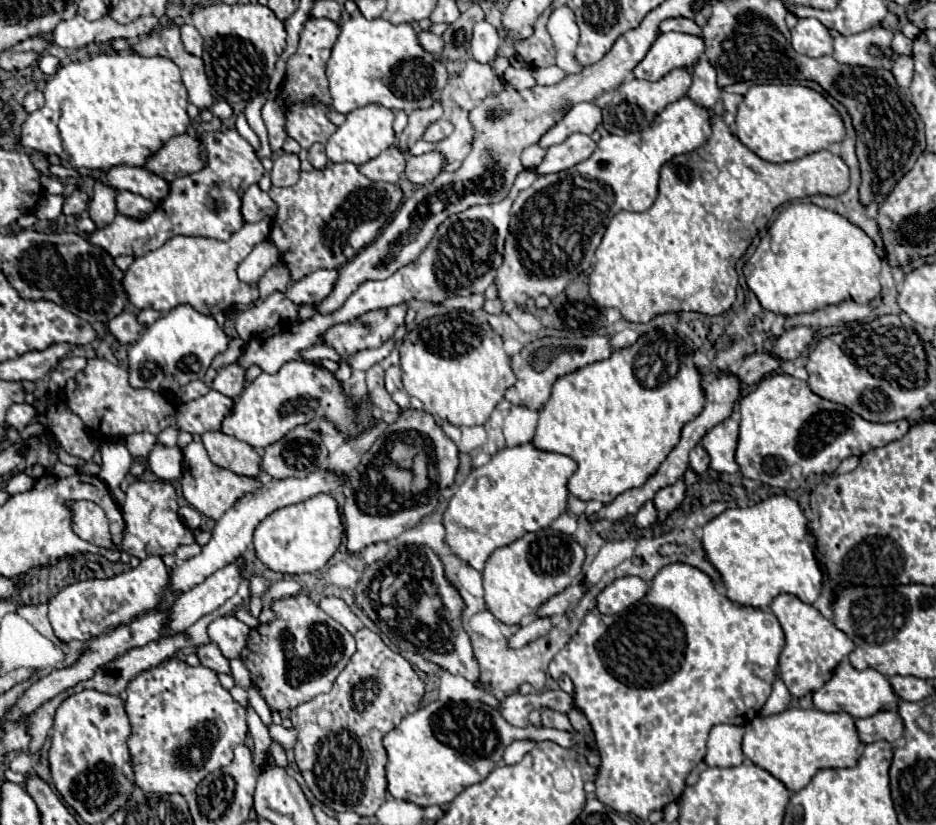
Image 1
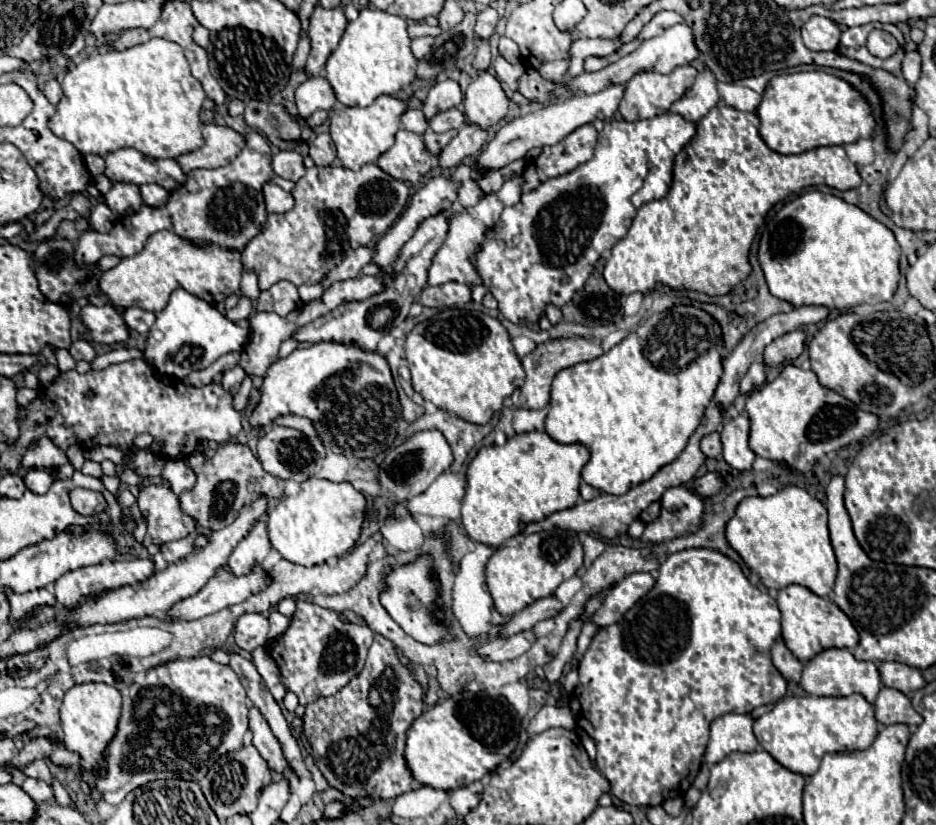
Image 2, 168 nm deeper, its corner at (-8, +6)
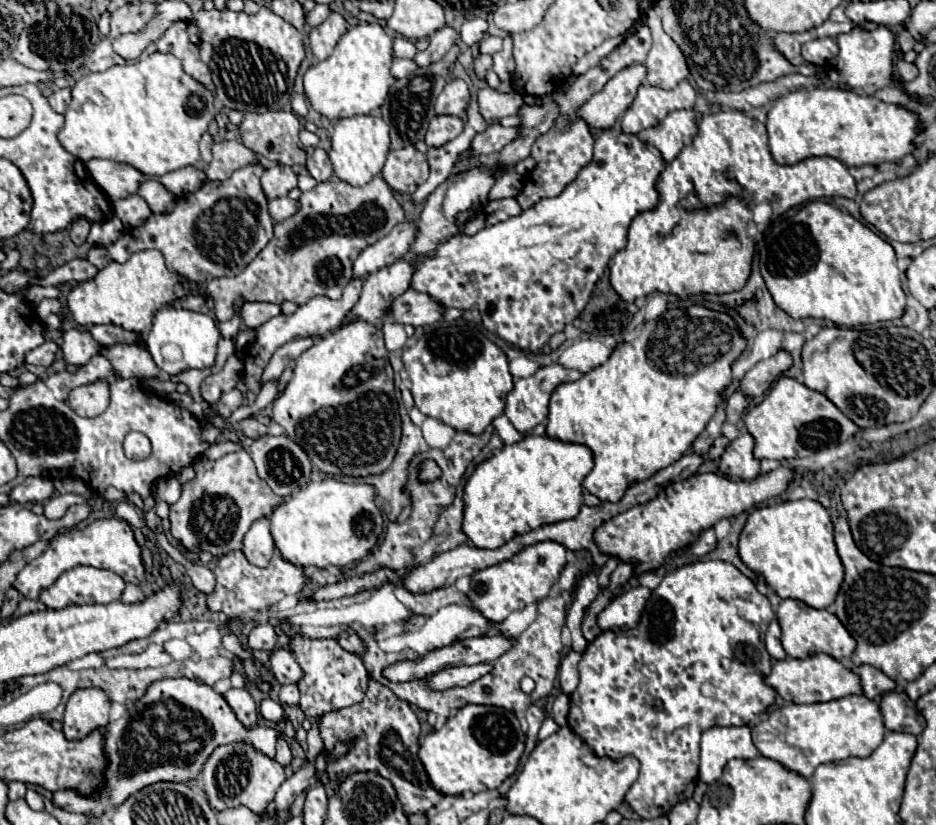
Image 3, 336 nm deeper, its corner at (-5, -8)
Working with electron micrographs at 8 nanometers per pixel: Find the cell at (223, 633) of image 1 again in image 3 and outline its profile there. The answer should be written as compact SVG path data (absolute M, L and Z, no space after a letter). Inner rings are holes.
M265 623L265 625L255 625L249 633L249 643L247 647L257 651L257 649L265 649L265 651L271 651L277 643L277 633L275 633L275 627Z

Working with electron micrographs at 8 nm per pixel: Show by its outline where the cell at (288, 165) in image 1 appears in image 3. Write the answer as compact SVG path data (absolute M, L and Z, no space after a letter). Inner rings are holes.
M275 165L271 169L265 169L261 177L261 187L269 199L285 197L291 189L297 187L297 175L287 165Z

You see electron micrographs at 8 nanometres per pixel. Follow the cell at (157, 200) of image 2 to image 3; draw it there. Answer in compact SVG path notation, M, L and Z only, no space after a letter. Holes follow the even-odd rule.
M145 179L137 191L137 195L141 195L149 209L153 213L167 213L175 207L175 197L155 179Z

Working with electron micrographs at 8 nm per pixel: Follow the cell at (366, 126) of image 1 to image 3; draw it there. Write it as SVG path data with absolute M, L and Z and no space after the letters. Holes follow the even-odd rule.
M379 115L349 117L349 119L339 119L335 123L335 129L331 135L329 159L333 163L335 175L341 181L355 187L369 183L375 175L381 173L387 153L389 153L389 127Z

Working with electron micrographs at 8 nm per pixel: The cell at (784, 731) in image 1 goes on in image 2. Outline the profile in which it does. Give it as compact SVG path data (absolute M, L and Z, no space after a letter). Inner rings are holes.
M860 693L850 697L782 697L772 711L754 721L758 743L786 769L810 777L826 753L868 749L878 735L874 705Z

